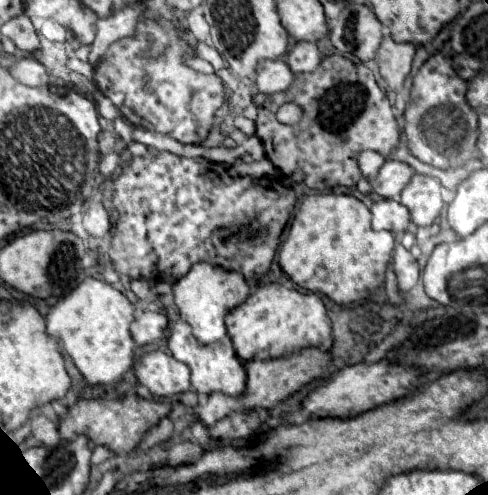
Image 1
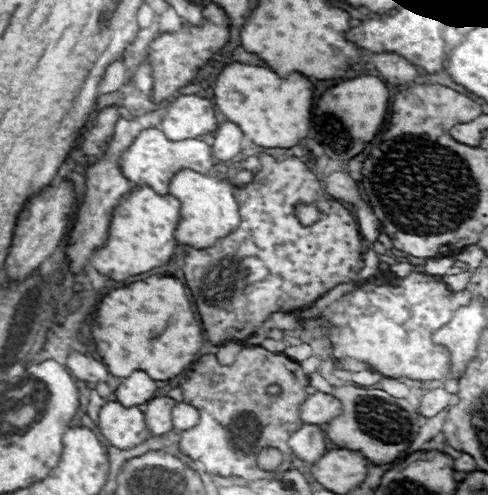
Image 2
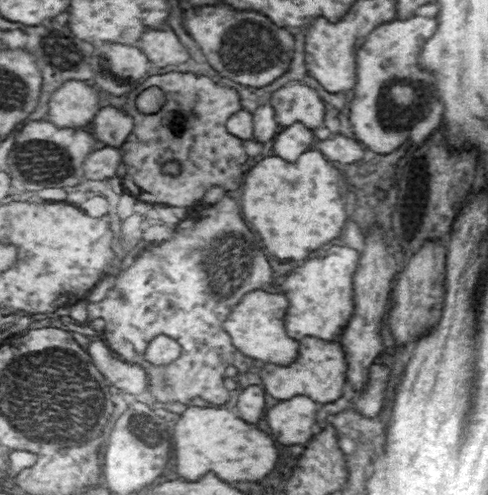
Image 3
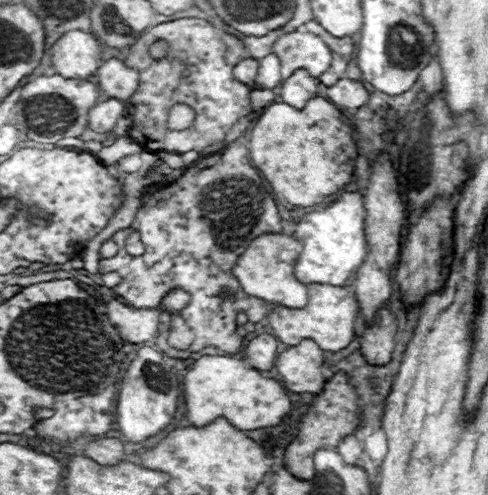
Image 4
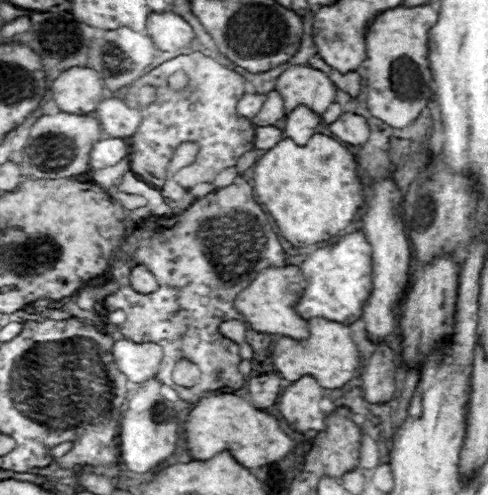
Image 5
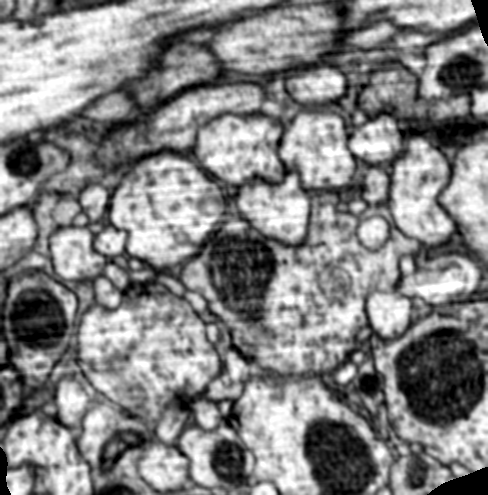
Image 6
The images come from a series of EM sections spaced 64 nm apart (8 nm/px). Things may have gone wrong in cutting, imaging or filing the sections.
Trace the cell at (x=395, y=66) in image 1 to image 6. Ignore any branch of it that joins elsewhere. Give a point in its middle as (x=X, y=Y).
(x=72, y=400)

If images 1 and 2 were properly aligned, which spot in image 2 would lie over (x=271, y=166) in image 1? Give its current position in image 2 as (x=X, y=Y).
(x=252, y=341)

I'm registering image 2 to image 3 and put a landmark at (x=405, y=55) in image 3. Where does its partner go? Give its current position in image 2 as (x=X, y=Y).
(x=10, y=452)

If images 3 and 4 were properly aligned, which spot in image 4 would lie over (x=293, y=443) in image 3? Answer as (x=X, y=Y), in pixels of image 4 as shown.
(x=307, y=390)

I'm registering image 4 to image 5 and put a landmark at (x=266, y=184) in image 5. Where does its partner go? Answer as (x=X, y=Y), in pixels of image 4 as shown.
(x=261, y=147)

